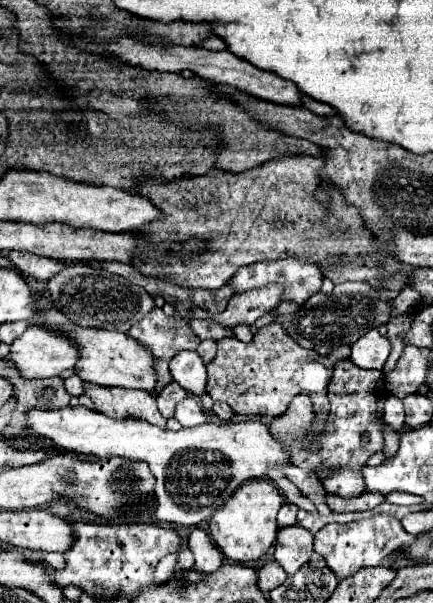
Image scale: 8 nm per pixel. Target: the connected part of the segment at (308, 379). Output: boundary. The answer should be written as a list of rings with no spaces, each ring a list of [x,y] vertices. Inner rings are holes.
[[[271,323],[261,327],[255,333],[253,343],[245,345],[239,339],[219,339],[217,341],[217,357],[207,367],[207,393],[211,399],[223,401],[231,405],[231,409],[239,415],[269,415],[279,417],[287,413],[289,401],[305,393],[313,399],[313,413],[315,413],[315,431],[323,427],[327,421],[327,405],[325,405],[325,389],[329,377],[333,373],[333,365],[337,359],[345,359],[351,355],[351,349],[335,349],[329,357],[321,357],[309,349],[301,349],[293,343],[285,331]]]

